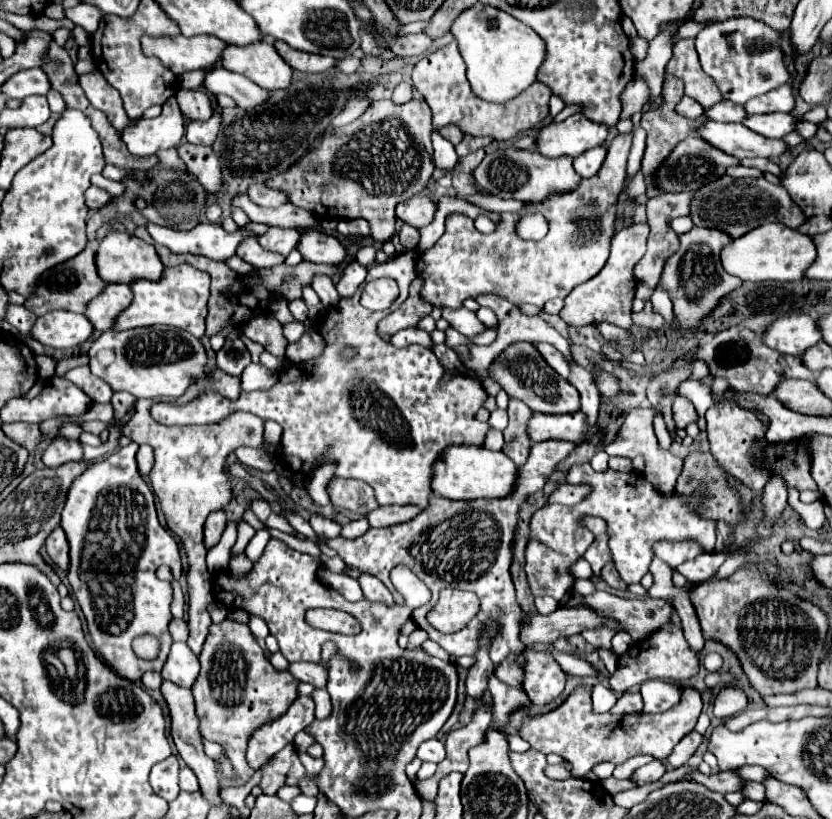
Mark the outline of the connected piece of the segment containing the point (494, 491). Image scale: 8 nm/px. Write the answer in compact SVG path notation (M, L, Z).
M452 445L434 463L434 477L430 487L436 495L446 499L464 499L464 501L472 501L478 497L492 499L492 497L506 497L514 487L516 475L518 467L502 451L490 451L486 447L476 445Z

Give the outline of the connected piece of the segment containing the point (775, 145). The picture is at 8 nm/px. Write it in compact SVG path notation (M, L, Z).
M706 121L696 129L696 135L710 143L712 147L734 155L738 159L744 157L780 157L786 151L786 143L782 139L766 139L742 123L718 123Z

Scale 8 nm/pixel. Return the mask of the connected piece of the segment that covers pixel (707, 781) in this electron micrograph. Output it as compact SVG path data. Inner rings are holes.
M692 771L684 779L698 781L702 785L706 785L706 789L716 791L716 793L740 791L740 787L742 787L742 779L734 771L718 771L718 773L712 773L712 775L702 775L700 771Z

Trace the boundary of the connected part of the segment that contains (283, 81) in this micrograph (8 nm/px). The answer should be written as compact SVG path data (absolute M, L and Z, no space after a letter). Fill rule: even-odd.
M270 39L254 41L250 45L226 45L220 65L228 71L240 73L260 85L262 89L284 89L290 85L292 69L276 53Z

